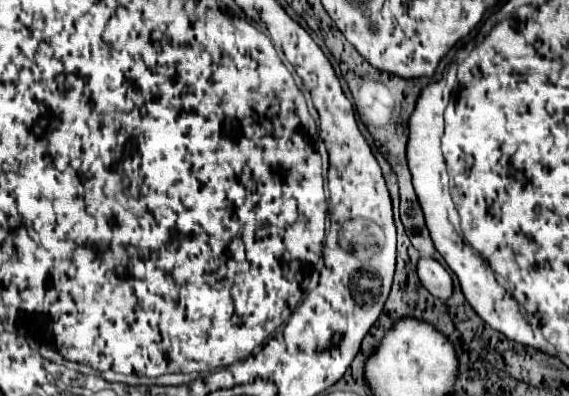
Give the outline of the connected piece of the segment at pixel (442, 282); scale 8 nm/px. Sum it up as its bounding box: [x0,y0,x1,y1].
[417,257,453,301]

